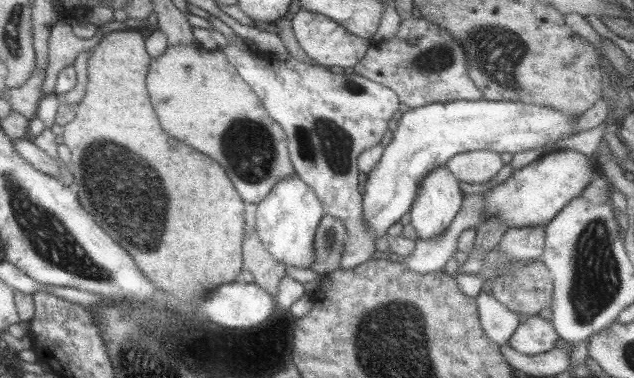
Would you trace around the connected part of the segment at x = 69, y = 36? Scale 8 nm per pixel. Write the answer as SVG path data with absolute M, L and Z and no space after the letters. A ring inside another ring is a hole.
M53 23L48 36L48 64L44 70L39 94L42 97L52 94L59 71L68 64L72 65L75 57L81 52L92 50L100 38L101 34L96 31L91 38L82 39L72 33L70 23Z

